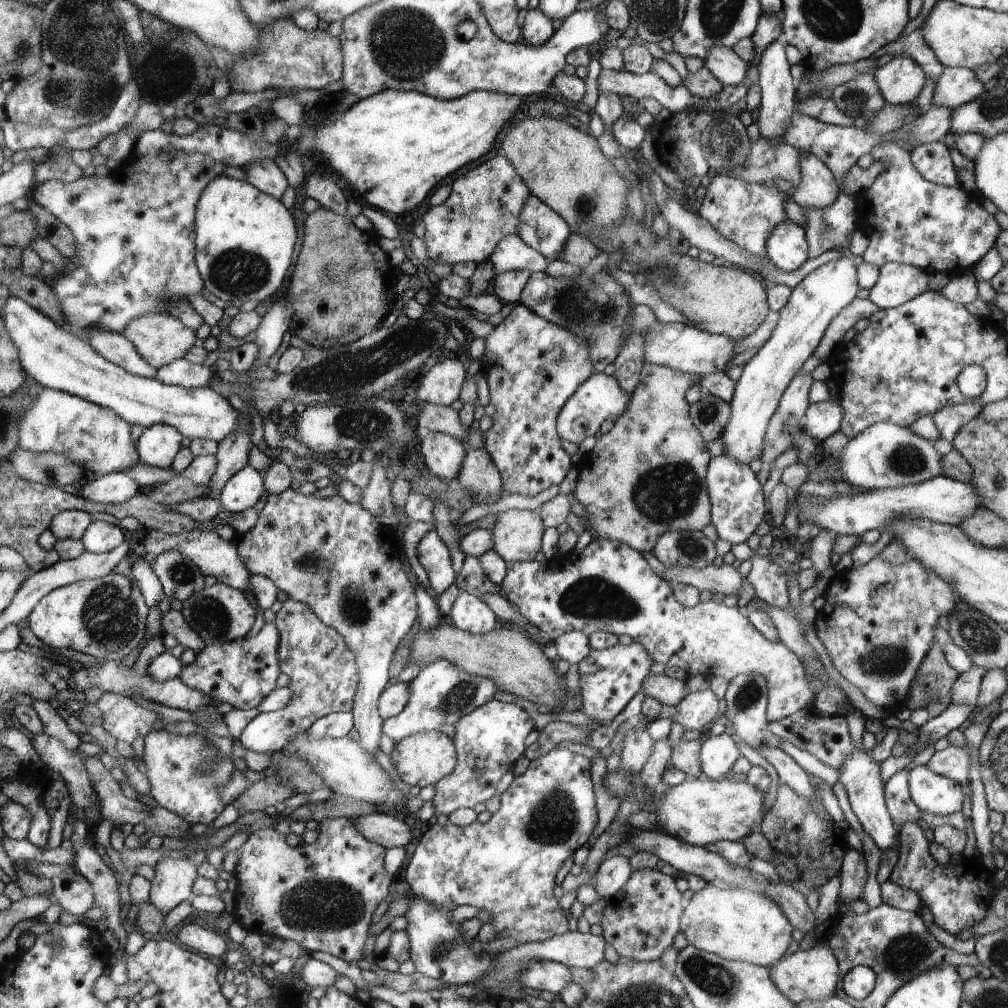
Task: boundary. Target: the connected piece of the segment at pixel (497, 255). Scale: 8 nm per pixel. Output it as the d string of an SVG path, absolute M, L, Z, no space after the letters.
M508 236L498 244L490 260L495 275L512 270L528 270L530 273L546 270L550 262L540 252L530 248L520 236Z

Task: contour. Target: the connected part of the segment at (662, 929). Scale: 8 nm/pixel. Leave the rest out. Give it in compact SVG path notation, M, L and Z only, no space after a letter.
M656 869L636 870L621 890L612 898L603 900L604 911L599 925L604 932L601 936L620 957L656 962L673 946L685 912L676 881L673 876L666 876Z

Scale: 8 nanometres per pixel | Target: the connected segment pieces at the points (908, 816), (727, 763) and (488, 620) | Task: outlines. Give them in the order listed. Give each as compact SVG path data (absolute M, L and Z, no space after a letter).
M912 767L900 770L898 774L886 781L886 804L890 810L891 818L896 825L920 824L922 821L920 810L914 801L911 800L910 776L908 772Z
M727 733L709 737L701 745L699 757L701 770L703 776L718 780L720 776L728 775L736 761L743 755Z
M459 592L447 620L456 624L456 628L471 634L482 635L493 631L499 617L494 609L482 598L471 593Z

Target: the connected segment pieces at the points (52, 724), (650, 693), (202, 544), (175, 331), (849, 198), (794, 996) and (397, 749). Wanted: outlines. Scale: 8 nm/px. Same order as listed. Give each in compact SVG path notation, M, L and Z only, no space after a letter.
M36 698L32 699L34 699L34 702L30 706L34 708L34 711L38 714L40 720L42 720L42 724L44 724L43 734L60 740L68 750L80 748L80 744L83 744L83 742L68 727L66 714L59 713L58 710L52 708L49 702L36 700Z
M652 674L644 678L642 690L646 697L658 700L662 705L676 707L689 694L686 684L682 680L673 680L665 674Z
M146 530L144 538L144 548L147 554L159 556L162 552L168 550L180 550L191 562L194 562L204 577L213 576L218 582L230 585L231 588L239 589L240 592L246 594L250 598L250 602L255 609L263 610L256 604L256 600L250 590L250 578L252 572L248 570L248 566L242 560L242 556L238 554L237 542L234 540L224 540L213 530L211 532L202 532L202 530L184 530L178 535L168 535L158 530Z
M160 311L148 314L148 316L140 316L138 320L134 320L128 326L128 330L123 334L134 344L134 348L138 350L142 358L152 364L156 370L164 368L166 364L172 364L174 360L184 358L188 348L198 345L196 335L196 330L188 328L184 322L177 320L172 315Z
M842 193L836 204L822 210L802 208L806 216L807 242L811 259L834 248L849 248L858 229L856 196Z
M817 937L816 939L816 946L784 956L784 960L770 966L772 981L794 1005L803 1003L804 1000L827 1000L830 996L835 996L840 988L842 978L839 972L839 962L832 950L824 944L826 938Z
M436 730L420 732L408 736L407 739L400 740L400 742L395 742L394 750L389 757L396 766L398 776L411 787L418 786L421 789L431 784L437 784L451 775L459 762L455 742L446 733Z

